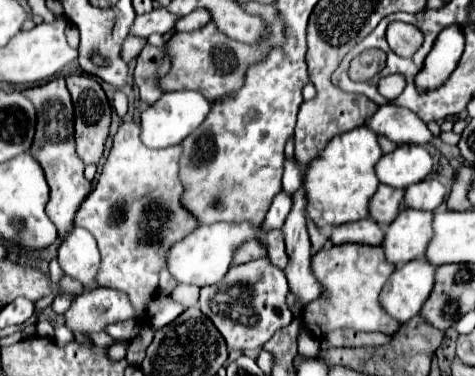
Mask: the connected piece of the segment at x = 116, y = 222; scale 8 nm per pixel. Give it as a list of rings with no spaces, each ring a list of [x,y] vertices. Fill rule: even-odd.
[[[123,122],[113,138],[113,148],[107,156],[107,162],[101,170],[101,176],[83,202],[81,210],[75,214],[75,226],[81,226],[93,234],[101,252],[101,270],[99,270],[99,284],[107,288],[121,290],[129,296],[131,304],[137,310],[137,318],[145,316],[147,302],[155,296],[159,284],[159,272],[165,268],[165,254],[169,244],[185,238],[193,232],[199,224],[195,218],[185,214],[179,198],[181,198],[181,182],[177,178],[177,158],[181,156],[179,146],[169,146],[163,150],[153,150],[141,144],[139,138],[139,124]]]

